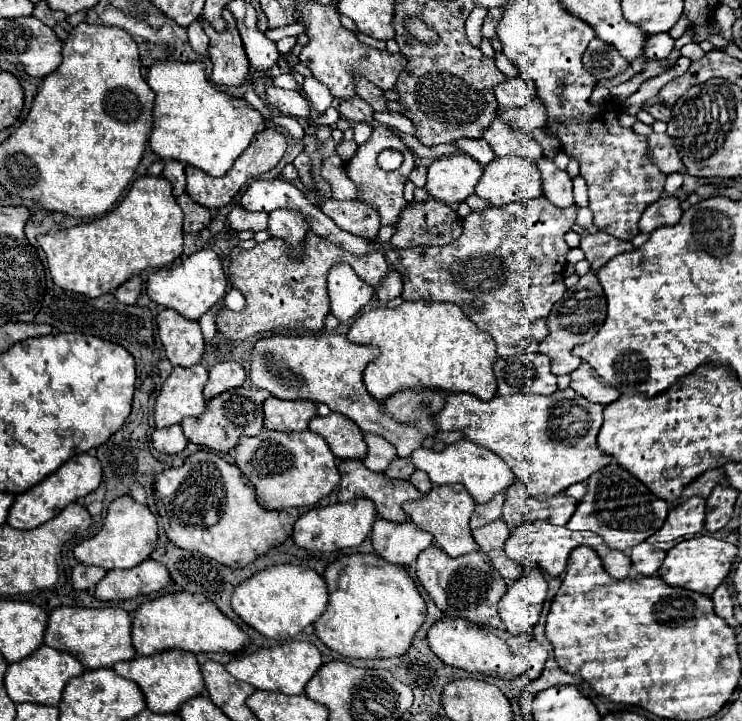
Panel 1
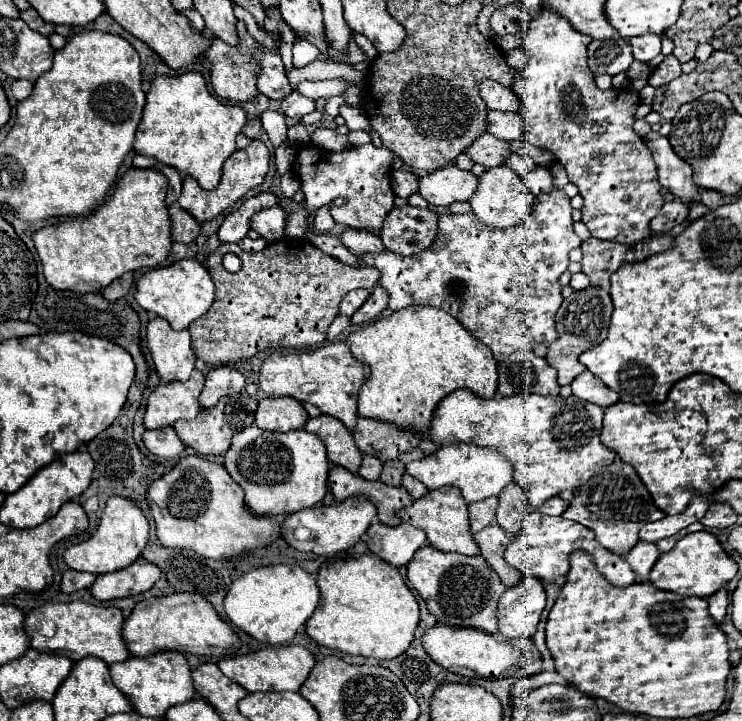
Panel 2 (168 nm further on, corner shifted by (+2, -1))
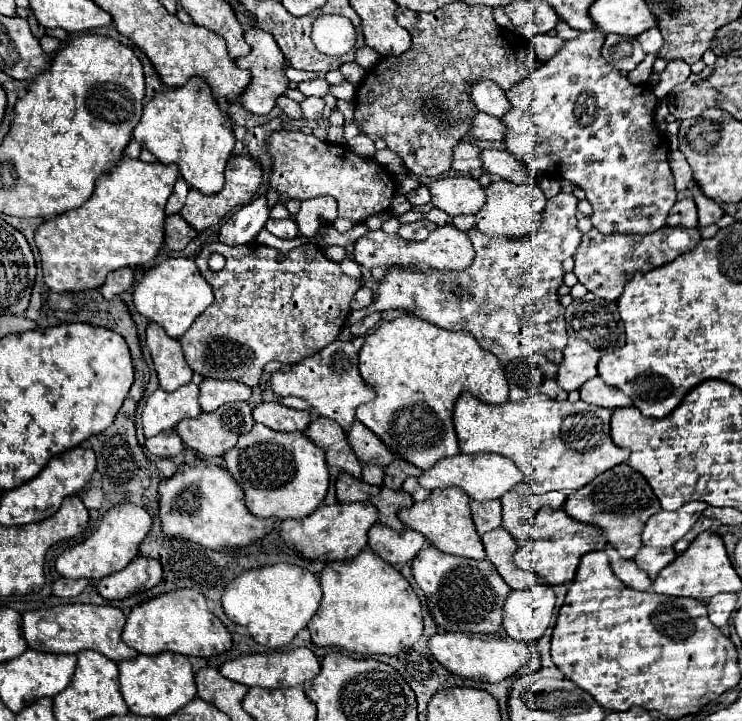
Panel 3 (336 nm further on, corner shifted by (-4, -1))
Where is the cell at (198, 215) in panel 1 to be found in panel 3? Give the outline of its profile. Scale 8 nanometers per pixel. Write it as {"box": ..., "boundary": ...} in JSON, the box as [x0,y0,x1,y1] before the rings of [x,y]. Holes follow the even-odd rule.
{"box":[163,214,197,250],"boundary":[[[173,214],[173,216],[165,218],[163,246],[167,250],[183,250],[195,236],[197,236],[197,232],[179,214]]]}

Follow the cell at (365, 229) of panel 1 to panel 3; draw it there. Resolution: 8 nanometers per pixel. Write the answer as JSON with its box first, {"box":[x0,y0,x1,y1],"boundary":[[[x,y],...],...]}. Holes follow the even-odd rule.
{"box":[353,226,473,270],"boundary":[[[439,226],[437,230],[433,230],[427,240],[421,242],[413,242],[413,240],[405,240],[399,234],[387,234],[383,230],[369,230],[365,236],[361,236],[355,242],[355,252],[353,252],[353,260],[357,264],[361,264],[363,268],[371,270],[375,266],[383,266],[383,268],[391,268],[391,266],[401,266],[401,268],[411,268],[411,270],[465,270],[471,266],[473,262],[473,244],[469,240],[469,236],[461,230],[457,230],[455,226]]]}

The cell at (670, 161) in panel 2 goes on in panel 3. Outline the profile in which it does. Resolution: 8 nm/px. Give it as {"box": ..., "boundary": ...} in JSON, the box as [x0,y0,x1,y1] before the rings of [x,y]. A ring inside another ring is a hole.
{"box":[689,184,725,226],"boundary":[[[691,184],[691,186],[689,186],[689,190],[695,194],[695,196],[693,196],[693,200],[699,204],[699,226],[715,224],[717,220],[721,220],[721,218],[725,216],[723,208],[721,208],[717,202],[711,202],[711,198],[703,196],[703,194],[701,194],[701,190],[699,190],[695,184]]]}

